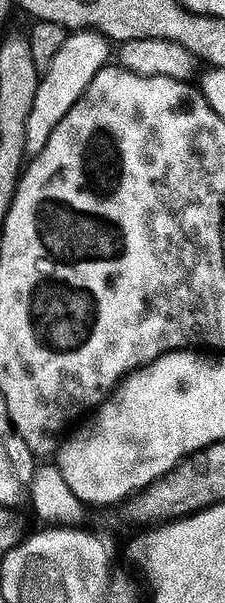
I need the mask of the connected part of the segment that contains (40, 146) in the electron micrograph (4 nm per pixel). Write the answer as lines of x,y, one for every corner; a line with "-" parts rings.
74,30
67,35
64,46
60,46
60,50
56,50
56,58
52,58
52,62
48,62
48,66
38,78
31,113
28,114
28,121
25,122
25,152
27,157
32,158
40,150
44,150
48,138
52,138
52,130
56,130
56,126
60,126
60,118
64,118
64,114
68,114
68,110
72,110
72,106
82,97
94,75
102,68
107,67
109,60
106,59
109,56
111,59
112,44
102,33
93,30

